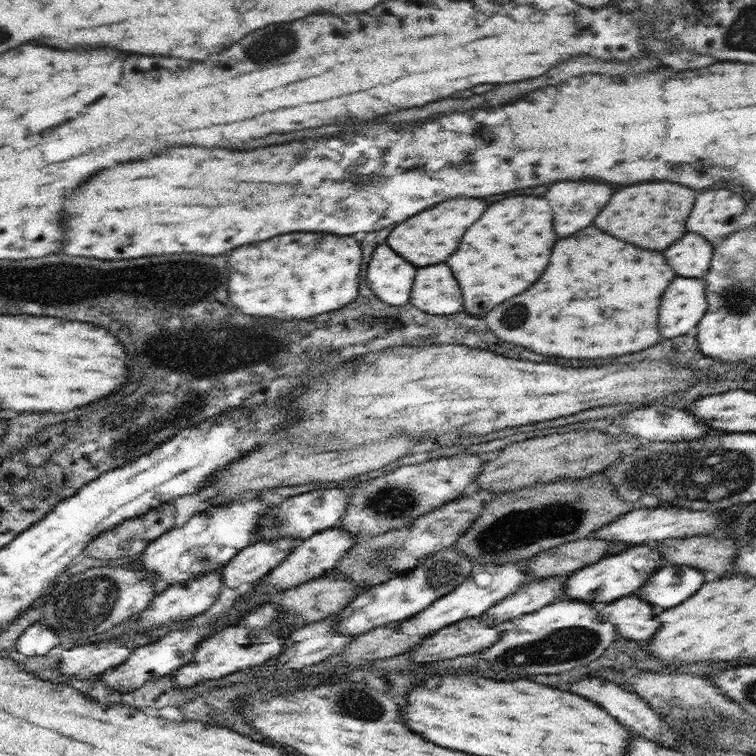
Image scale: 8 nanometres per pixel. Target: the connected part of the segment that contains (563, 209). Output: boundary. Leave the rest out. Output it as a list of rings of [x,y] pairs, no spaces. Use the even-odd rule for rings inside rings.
[[[556,182],[546,192],[554,212],[554,230],[558,238],[570,236],[594,222],[598,212],[612,198],[612,188],[592,182]]]

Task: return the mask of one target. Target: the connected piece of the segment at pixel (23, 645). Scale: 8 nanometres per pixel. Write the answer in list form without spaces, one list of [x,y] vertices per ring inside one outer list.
[[[41,618],[19,636],[17,651],[24,656],[45,656],[56,645],[64,645],[64,643],[51,626]]]

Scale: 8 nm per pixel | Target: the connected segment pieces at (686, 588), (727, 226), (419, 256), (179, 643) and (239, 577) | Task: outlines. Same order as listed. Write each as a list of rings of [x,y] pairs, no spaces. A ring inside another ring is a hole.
[[[664,566],[652,575],[637,592],[637,595],[654,606],[656,614],[666,608],[682,604],[686,598],[694,596],[704,584],[704,574],[690,566]]]
[[[730,190],[702,192],[688,218],[688,230],[698,232],[716,247],[724,237],[740,229],[738,221],[746,208],[744,199]]]
[[[456,196],[452,200],[446,200],[430,210],[422,210],[420,214],[404,220],[402,224],[398,224],[392,234],[388,234],[386,244],[392,246],[392,250],[396,250],[396,254],[404,254],[404,258],[408,262],[412,262],[414,266],[430,266],[430,264],[438,264],[444,262],[458,246],[460,240],[464,236],[464,232],[468,230],[468,226],[472,226],[486,210],[486,202],[480,198],[466,198],[466,196]]]
[[[193,626],[182,629],[182,631],[170,631],[154,643],[134,648],[120,666],[114,667],[98,677],[101,677],[104,684],[107,684],[112,690],[122,693],[132,692],[136,688],[141,688],[149,680],[171,675],[184,664],[188,664],[187,662],[193,657],[195,650],[202,642],[202,636],[209,631],[210,628]]]
[[[279,538],[272,542],[255,540],[222,568],[223,584],[228,588],[254,585],[270,570],[280,565],[294,545],[299,542],[292,538]]]

